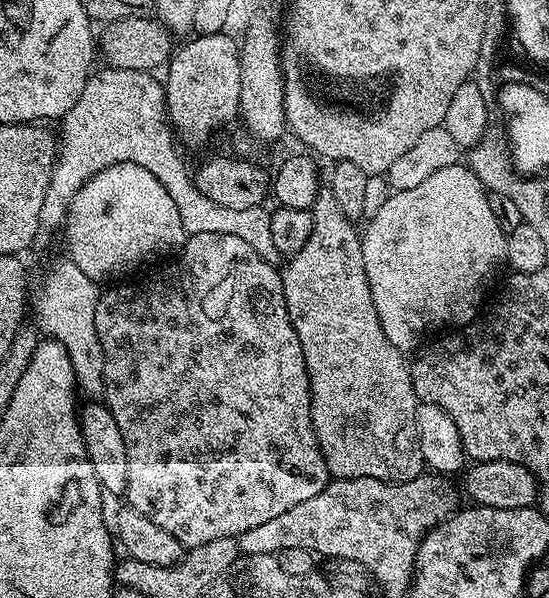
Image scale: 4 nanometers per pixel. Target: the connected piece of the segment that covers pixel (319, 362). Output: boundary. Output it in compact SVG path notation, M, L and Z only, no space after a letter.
M320 187L319 194L311 209L313 215L313 230L309 240L299 253L292 255L286 262L287 269L282 269L283 293L285 294L285 306L289 310L289 318L293 322L293 330L297 330L297 338L301 338L301 350L305 354L305 366L311 383L311 421L313 430L317 434L317 440L321 446L321 452L327 462L327 469L331 471L336 480L352 480L353 478L377 478L388 484L404 484L410 480L416 480L424 475L425 465L423 455L417 446L415 435L415 412L421 403L413 390L411 370L406 355L389 338L385 338L385 330L381 330L381 322L377 314L377 306L373 306L373 292L369 290L369 278L365 274L365 245L361 239L358 227L349 219L345 218L340 206L331 192L330 187Z

